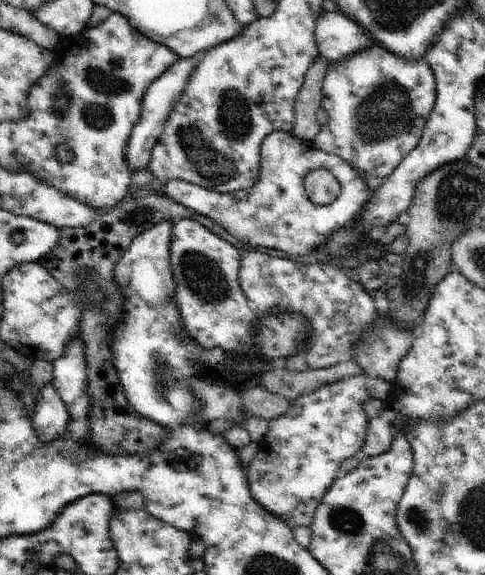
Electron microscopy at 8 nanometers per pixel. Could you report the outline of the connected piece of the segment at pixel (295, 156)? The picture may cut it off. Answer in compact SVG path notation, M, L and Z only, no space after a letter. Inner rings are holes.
M275 131L264 138L260 152L258 181L244 191L218 193L185 181L165 184L165 195L185 208L212 219L229 235L256 248L284 251L289 255L309 255L329 244L341 227L358 227L357 219L371 200L372 186L340 156L320 151L292 132ZM316 169L332 172L341 192L335 203L317 206L310 202L304 188L304 177Z

